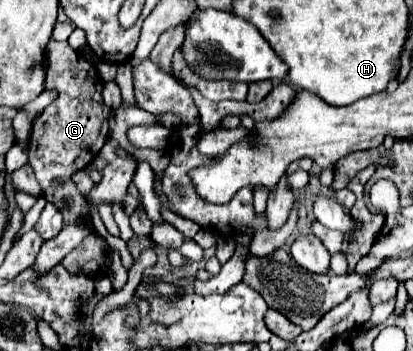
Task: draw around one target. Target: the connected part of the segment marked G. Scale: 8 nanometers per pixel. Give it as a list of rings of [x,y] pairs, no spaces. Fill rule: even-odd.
[[[50,41],[46,49],[46,59],[46,89],[56,89],[58,99],[54,99],[54,103],[46,107],[44,113],[32,123],[32,135],[28,141],[28,165],[34,169],[34,175],[42,185],[46,201],[52,201],[52,205],[64,203],[64,199],[70,201],[70,207],[62,211],[62,217],[64,223],[72,223],[80,221],[80,217],[88,213],[86,199],[76,185],[70,185],[72,175],[88,167],[104,147],[109,138],[108,117],[112,110],[102,103],[102,95],[98,93],[100,77],[94,65],[82,53],[74,51],[68,43]],[[84,153],[90,153],[92,157],[82,157]],[[54,179],[62,179],[62,183],[66,185],[52,187]]]

